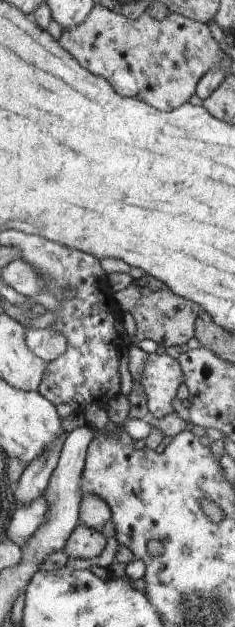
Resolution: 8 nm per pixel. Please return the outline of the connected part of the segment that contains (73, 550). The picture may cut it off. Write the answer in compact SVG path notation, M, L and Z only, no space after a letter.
M85 524L78 525L65 543L64 551L72 558L96 558L106 548L106 538L100 531Z

